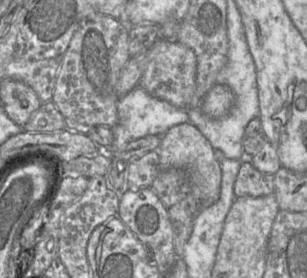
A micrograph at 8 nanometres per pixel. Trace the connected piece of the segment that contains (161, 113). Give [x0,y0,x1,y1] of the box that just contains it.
[104,85,190,155]

